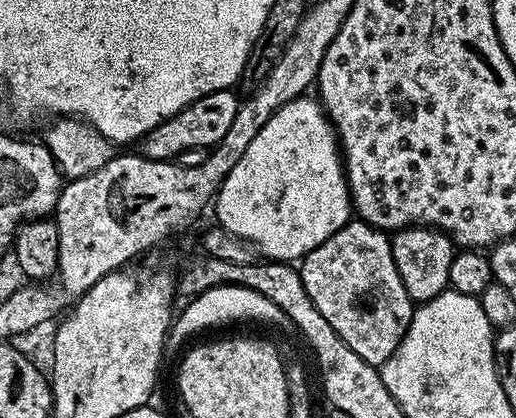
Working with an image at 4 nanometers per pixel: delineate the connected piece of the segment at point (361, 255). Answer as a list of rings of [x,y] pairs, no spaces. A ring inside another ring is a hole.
[[[361,221],[346,223],[304,256],[300,270],[308,297],[324,313],[328,325],[361,359],[381,368],[396,353],[416,306],[400,281],[387,232]]]

